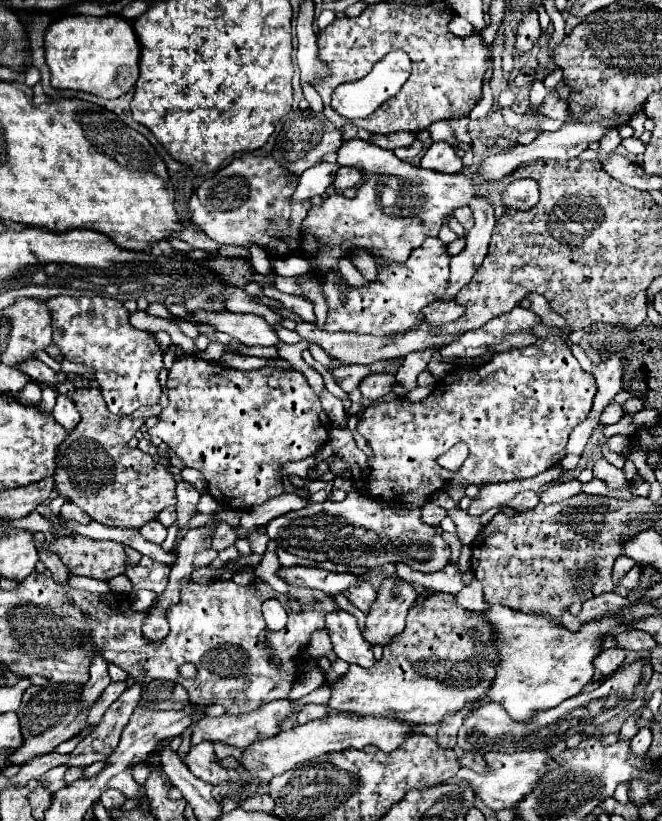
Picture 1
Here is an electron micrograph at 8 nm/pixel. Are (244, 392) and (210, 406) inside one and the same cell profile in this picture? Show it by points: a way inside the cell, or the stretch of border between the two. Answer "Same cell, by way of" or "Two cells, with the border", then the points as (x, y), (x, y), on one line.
Same cell, by way of (245, 393), (237, 395), (208, 396)

